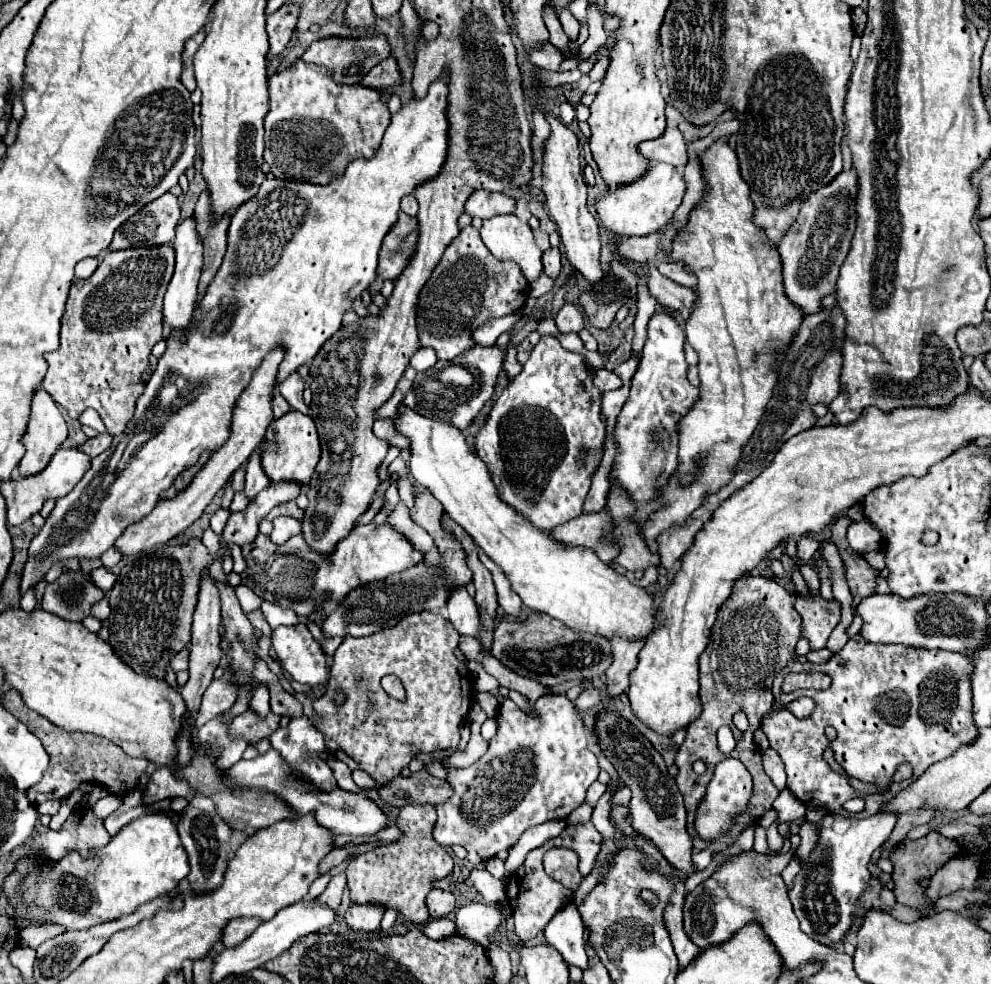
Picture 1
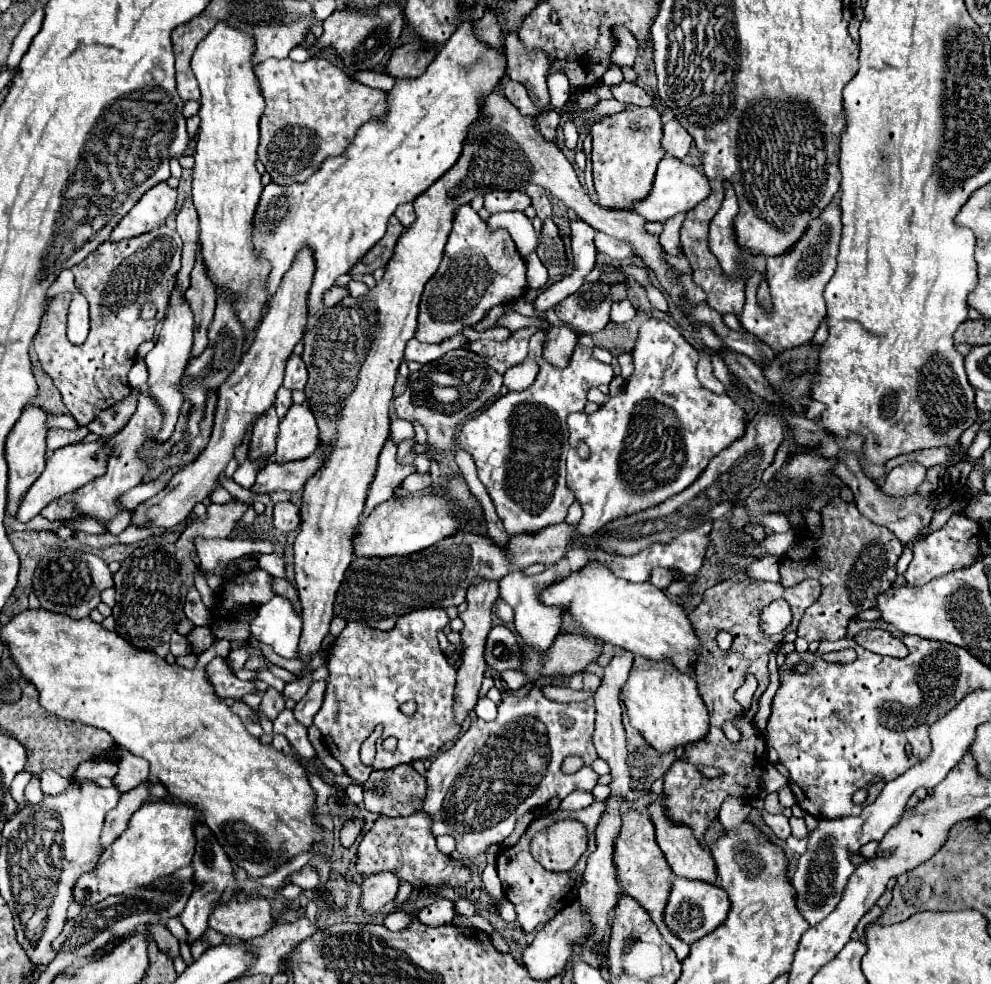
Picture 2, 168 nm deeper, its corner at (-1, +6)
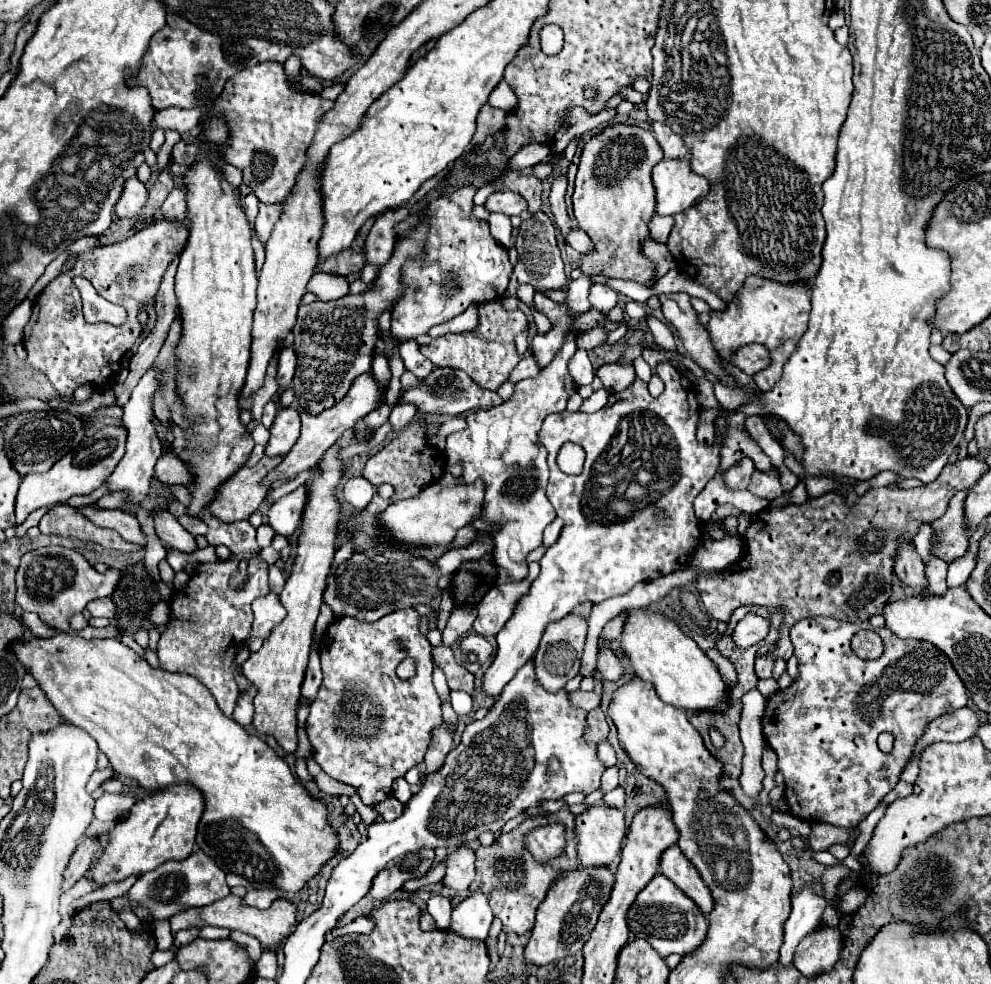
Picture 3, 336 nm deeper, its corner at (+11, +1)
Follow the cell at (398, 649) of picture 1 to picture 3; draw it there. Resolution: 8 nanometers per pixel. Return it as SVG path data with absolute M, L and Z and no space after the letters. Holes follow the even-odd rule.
M414 608L396 610L380 618L380 622L372 624L344 616L334 620L322 638L320 660L324 680L316 700L310 704L310 716L306 720L306 732L314 748L312 758L334 780L356 786L366 806L372 806L390 796L392 782L424 760L424 754L430 744L430 732L442 722L440 698L432 684L430 652L432 646L426 636L420 634L420 614ZM396 640L402 642L402 648L396 644ZM406 656L416 658L418 672L410 680L400 680L396 676L396 666ZM358 694L362 694L366 700L358 700Z

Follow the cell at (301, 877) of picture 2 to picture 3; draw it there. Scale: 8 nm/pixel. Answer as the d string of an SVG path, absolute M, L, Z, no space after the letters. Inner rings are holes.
M262 888L262 890L248 890L248 894L244 896L244 902L248 906L256 906L262 910L262 908L268 908L276 898L278 898L276 888Z

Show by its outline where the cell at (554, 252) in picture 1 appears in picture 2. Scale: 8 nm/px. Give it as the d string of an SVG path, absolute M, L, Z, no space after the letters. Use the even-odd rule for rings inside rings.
M546 219L544 225L542 225L542 235L540 235L536 253L538 253L540 261L544 263L544 267L548 269L548 275L552 279L566 275L568 257L566 257L562 237L558 233L558 227L556 227L556 223L552 219Z

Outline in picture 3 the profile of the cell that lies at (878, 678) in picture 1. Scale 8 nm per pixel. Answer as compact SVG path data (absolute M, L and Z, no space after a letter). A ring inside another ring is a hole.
M804 618L800 622L796 622L796 626L792 626L790 630L790 640L794 644L794 656L798 658L800 662L800 674L798 678L784 690L776 690L770 698L768 698L768 704L766 704L766 712L764 712L764 720L762 720L762 728L764 728L764 736L766 736L766 742L768 746L776 752L778 756L778 772L784 774L786 778L786 792L784 792L784 800L788 804L788 810L790 814L794 814L796 818L800 820L808 820L808 822L826 822L826 824L834 824L834 826L842 826L842 828L856 828L878 804L880 800L896 786L896 782L900 780L900 772L904 768L904 764L908 762L910 754L912 754L912 746L914 742L920 738L920 734L924 732L926 724L932 722L934 718L950 712L950 710L956 710L956 708L962 708L966 706L968 702L968 690L964 686L964 682L960 680L960 676L956 674L950 658L938 650L936 646L932 646L930 642L924 642L924 640L902 640L898 636L894 636L888 628L876 628L874 632L884 640L884 654L882 658L878 660L860 660L852 648L850 648L850 638L862 630L862 628L874 628L870 622L858 622L858 624L852 624L852 622L840 622L840 620L834 620L834 618ZM882 732L890 732L894 736L894 750L890 754L884 754L878 744L876 744L876 738L882 734Z

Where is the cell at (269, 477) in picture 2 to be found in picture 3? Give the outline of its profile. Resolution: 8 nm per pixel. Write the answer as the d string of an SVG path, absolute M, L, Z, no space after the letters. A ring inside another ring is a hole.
M362 374L360 378L354 380L354 384L352 384L352 388L348 390L348 394L346 394L346 396L342 398L342 402L336 404L334 408L328 408L328 410L324 410L322 414L318 414L318 416L310 416L310 414L306 414L304 410L300 410L300 416L302 416L302 432L300 432L300 438L298 438L296 446L288 452L288 456L264 478L264 484L268 484L268 486L272 486L272 484L284 484L286 480L292 480L294 476L298 476L300 472L314 468L314 466L320 462L322 454L324 454L346 430L352 430L352 428L358 424L358 420L360 420L362 416L366 416L368 412L372 412L372 410L378 408L378 400L380 400L380 392L378 392L378 384L376 384L374 376L372 376L372 374Z

